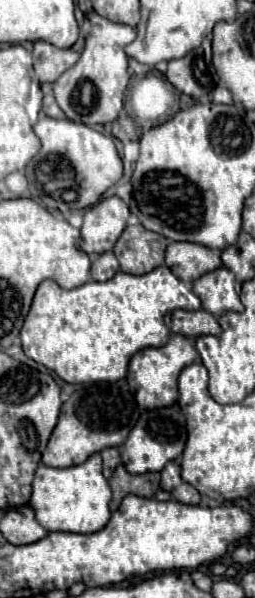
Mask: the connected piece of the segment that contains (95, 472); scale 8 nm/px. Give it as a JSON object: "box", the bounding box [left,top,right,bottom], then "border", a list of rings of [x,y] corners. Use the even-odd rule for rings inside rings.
{"box":[30,453,112,533],"border":[[[96,453],[86,459],[82,465],[54,469],[40,465],[36,469],[32,481],[32,497],[30,507],[34,507],[34,515],[46,531],[70,531],[70,533],[94,533],[100,531],[110,519],[110,503],[112,491],[108,481],[102,475],[102,457]]]}

